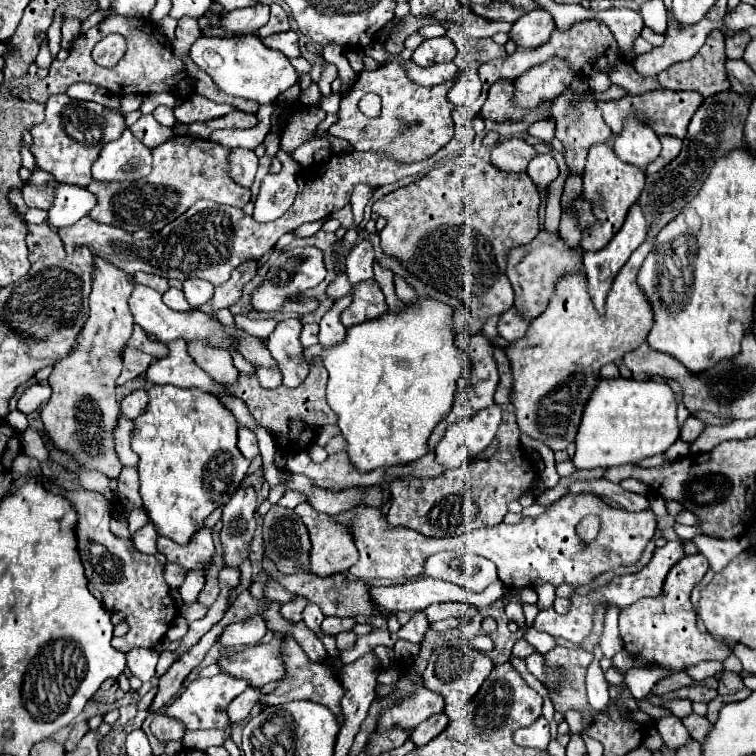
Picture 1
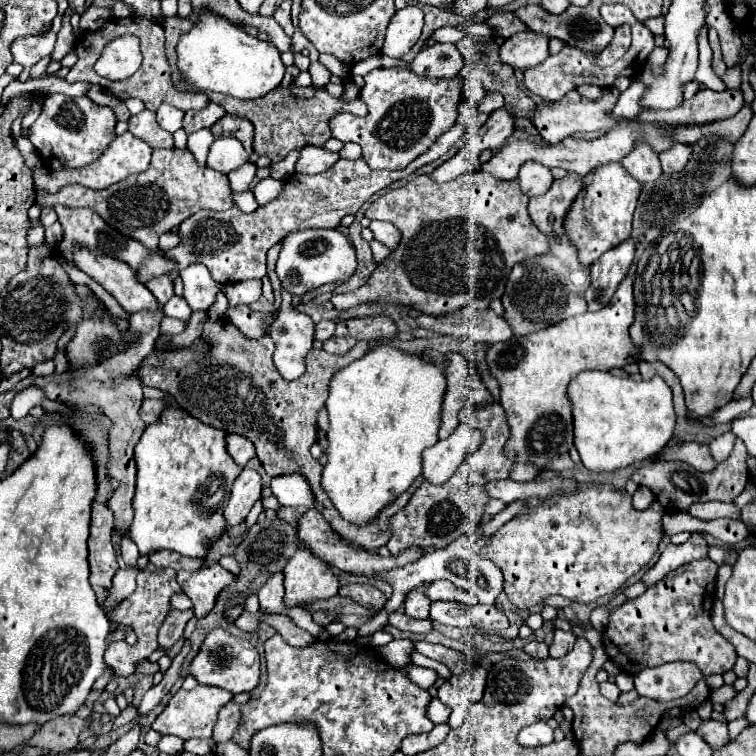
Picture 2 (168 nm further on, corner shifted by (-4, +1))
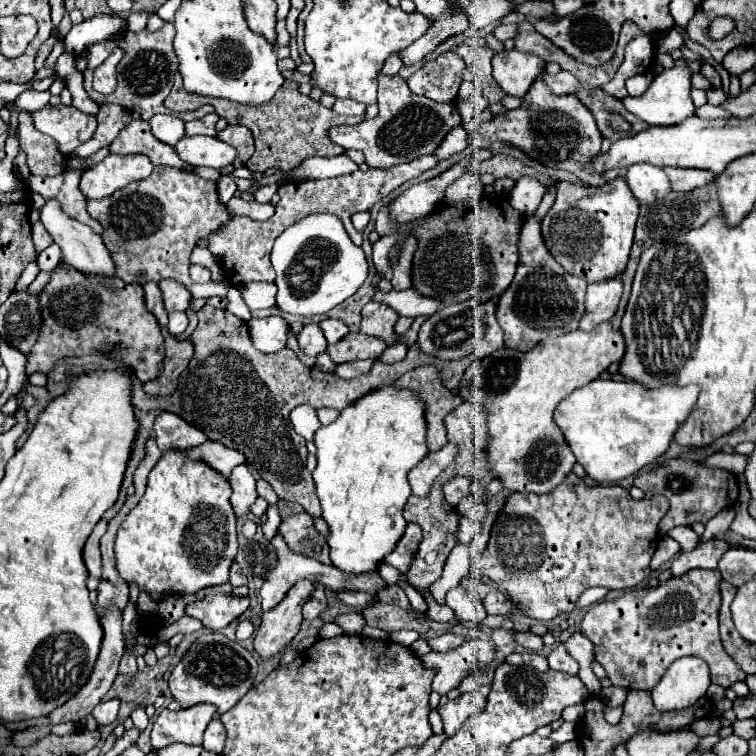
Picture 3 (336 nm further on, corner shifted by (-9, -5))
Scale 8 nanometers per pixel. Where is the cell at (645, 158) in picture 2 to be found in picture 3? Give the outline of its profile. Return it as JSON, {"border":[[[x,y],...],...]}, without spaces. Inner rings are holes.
{"border":[[[649,163],[631,165],[627,169],[627,183],[639,203],[651,203],[663,199],[671,191],[665,171]]]}

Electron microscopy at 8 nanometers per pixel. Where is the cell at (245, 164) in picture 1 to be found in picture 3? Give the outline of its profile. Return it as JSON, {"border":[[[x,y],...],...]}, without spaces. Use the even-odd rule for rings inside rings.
{"border":[[[183,137],[175,145],[175,151],[193,167],[203,165],[217,171],[233,165],[237,159],[237,149],[229,143],[223,143],[219,137]]]}

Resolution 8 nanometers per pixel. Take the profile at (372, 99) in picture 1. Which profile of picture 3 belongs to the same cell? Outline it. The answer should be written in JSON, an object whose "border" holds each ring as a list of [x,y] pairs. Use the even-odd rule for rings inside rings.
{"border":[[[176,71],[173,76],[174,84],[169,97],[165,99],[165,107],[183,113],[183,111],[195,111],[197,107],[209,103],[215,107],[219,117],[227,119],[227,123],[231,123],[231,125],[237,123],[237,125],[249,127],[253,133],[253,139],[255,139],[255,153],[249,159],[247,167],[251,171],[259,171],[259,173],[263,173],[267,169],[279,169],[279,171],[293,169],[311,155],[319,155],[319,157],[341,155],[343,149],[329,139],[329,129],[335,125],[355,125],[355,123],[363,121],[363,117],[347,117],[347,115],[335,113],[333,109],[323,107],[311,95],[303,95],[299,91],[299,85],[293,81],[285,81],[269,103],[265,103],[261,107],[253,107],[253,105],[241,105],[241,103],[233,103],[233,101],[225,101],[225,99],[191,95],[183,89],[179,71]]]}

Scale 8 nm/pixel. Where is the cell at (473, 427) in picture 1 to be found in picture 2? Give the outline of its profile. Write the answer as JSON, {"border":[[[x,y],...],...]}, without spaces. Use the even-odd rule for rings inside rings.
{"border":[[[458,425],[458,429],[450,437],[424,449],[424,457],[422,457],[424,481],[432,485],[440,485],[448,481],[448,477],[464,461],[464,455],[476,451],[480,441],[482,441],[482,433],[478,429],[472,429],[470,425]]]}

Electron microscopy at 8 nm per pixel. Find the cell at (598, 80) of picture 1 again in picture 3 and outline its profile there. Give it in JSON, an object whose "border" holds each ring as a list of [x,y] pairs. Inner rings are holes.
{"border":[[[643,73],[643,75],[635,75],[635,77],[627,79],[627,91],[629,91],[629,95],[641,95],[641,93],[645,93],[651,81],[653,81],[653,73]]]}

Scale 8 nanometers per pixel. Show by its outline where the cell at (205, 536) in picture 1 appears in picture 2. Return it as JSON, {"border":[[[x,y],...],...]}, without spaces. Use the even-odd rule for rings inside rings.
{"border":[[[212,565],[208,569],[198,569],[194,573],[178,571],[176,579],[184,593],[192,599],[194,615],[202,619],[212,611],[220,591],[234,581],[234,575],[222,569],[220,565]]]}

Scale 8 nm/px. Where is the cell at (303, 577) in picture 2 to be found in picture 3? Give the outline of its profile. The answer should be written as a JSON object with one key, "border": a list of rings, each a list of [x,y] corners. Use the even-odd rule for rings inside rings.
{"border":[[[301,579],[291,587],[291,591],[273,611],[263,613],[261,627],[253,641],[253,647],[261,657],[277,655],[297,635],[303,621],[301,609],[309,601],[313,591],[315,583],[309,579]]]}

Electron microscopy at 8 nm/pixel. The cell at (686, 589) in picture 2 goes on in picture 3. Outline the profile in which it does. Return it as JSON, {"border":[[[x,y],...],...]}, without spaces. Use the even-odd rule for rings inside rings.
{"border":[[[717,569],[687,571],[685,575],[673,577],[653,589],[631,591],[615,601],[603,601],[593,605],[581,623],[581,633],[593,641],[595,659],[605,667],[613,685],[621,685],[625,689],[651,691],[673,661],[695,655],[709,665],[713,683],[731,687],[735,681],[743,681],[745,675],[725,653],[719,639],[719,585],[721,573]],[[649,599],[663,599],[663,603]],[[659,619],[681,621],[661,625]]]}

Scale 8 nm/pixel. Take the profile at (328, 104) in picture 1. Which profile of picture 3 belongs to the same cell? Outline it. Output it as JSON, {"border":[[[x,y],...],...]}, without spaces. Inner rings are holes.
{"border":[[[337,99],[333,109],[341,115],[363,115],[365,103],[357,103],[357,101],[351,101],[351,99]]]}

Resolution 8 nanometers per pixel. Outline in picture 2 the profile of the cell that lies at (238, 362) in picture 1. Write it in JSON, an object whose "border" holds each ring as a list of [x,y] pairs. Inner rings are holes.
{"border":[[[250,279],[250,281],[240,281],[228,285],[226,297],[230,305],[240,305],[240,303],[254,303],[262,295],[262,281]]]}

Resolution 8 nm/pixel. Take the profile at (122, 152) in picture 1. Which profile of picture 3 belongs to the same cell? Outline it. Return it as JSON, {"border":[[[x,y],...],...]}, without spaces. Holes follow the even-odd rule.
{"border":[[[109,155],[97,167],[81,175],[79,189],[87,199],[101,199],[113,195],[117,189],[149,177],[153,163],[145,155]]]}

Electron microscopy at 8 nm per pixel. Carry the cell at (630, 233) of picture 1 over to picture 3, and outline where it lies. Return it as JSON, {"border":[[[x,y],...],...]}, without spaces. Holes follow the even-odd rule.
{"border":[[[621,275],[611,277],[607,281],[591,283],[587,287],[587,299],[585,299],[587,309],[581,319],[581,329],[589,331],[589,329],[595,329],[599,323],[611,319],[617,311],[621,293],[623,293]]]}

